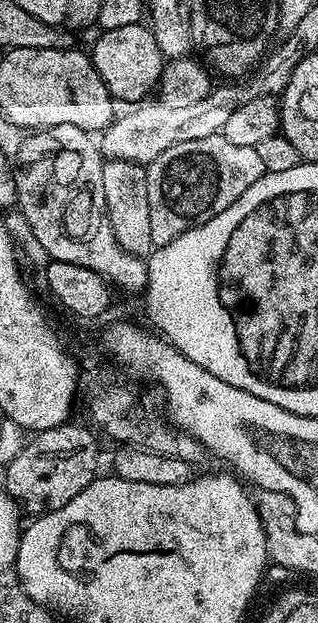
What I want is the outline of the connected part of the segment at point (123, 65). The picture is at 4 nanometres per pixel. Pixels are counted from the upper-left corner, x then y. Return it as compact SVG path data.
M137 22L136 24L128 24L128 28L112 28L101 31L97 36L99 38L94 42L92 61L96 72L102 77L108 88L110 97L119 103L141 103L145 99L142 97L149 90L151 93L157 87L164 65L162 53L156 48L156 42L149 25Z

